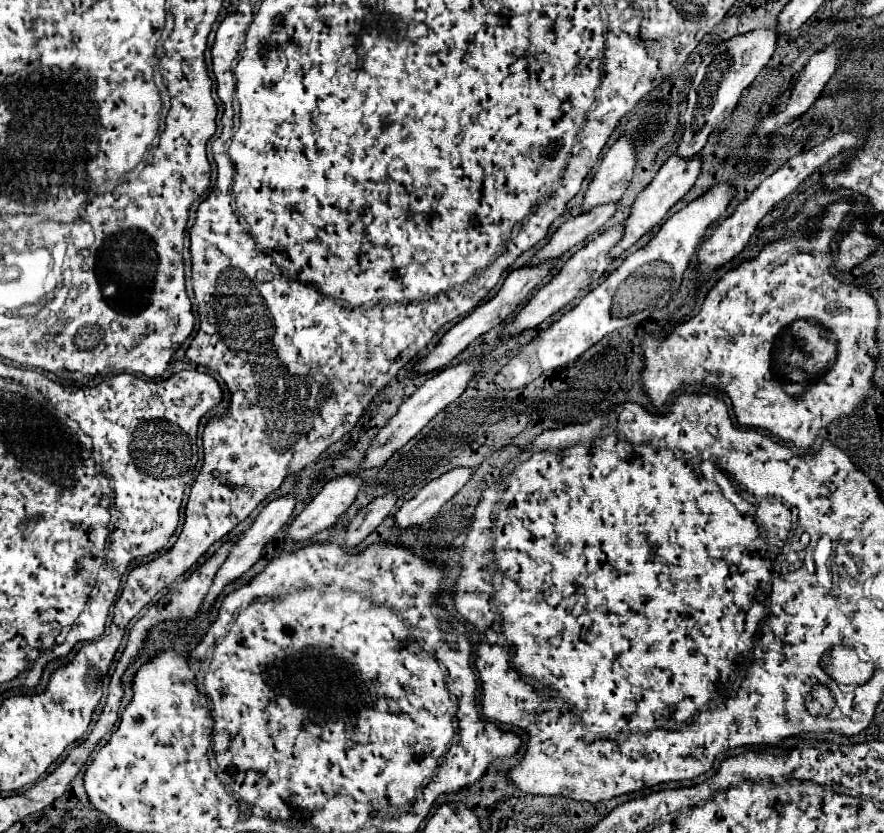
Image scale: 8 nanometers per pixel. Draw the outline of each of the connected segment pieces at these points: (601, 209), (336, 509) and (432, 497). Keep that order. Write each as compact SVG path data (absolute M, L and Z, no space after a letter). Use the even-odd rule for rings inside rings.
M605 203L605 205L597 205L591 211L577 215L573 219L567 219L557 231L555 235L549 239L549 243L539 249L535 253L535 257L531 259L531 263L539 263L545 259L557 259L561 257L565 251L569 251L571 247L579 245L581 241L585 241L587 237L591 237L593 233L599 231L599 227L605 225L605 221L617 211L617 203Z
M345 473L331 479L319 495L295 517L289 527L289 535L293 541L311 539L315 533L335 525L337 517L345 513L355 501L363 479L359 473Z
M459 467L427 483L411 501L403 503L403 507L395 513L397 527L407 529L413 525L423 525L469 481L471 473L473 469Z

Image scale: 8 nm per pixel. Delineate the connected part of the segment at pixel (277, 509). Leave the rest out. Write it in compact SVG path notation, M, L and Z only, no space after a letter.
M285 495L285 497L279 497L279 499L271 501L271 503L269 503L269 505L267 505L259 515L257 515L257 519L253 521L253 525L251 525L251 527L241 535L239 545L235 545L235 547L231 549L231 555L227 557L227 561L223 563L223 567L219 567L219 571L217 571L217 575L215 575L215 579L213 579L211 591L207 593L207 597L205 597L203 605L201 605L201 611L207 611L207 609L213 605L215 597L223 591L223 587L225 587L227 583L235 581L235 579L241 577L241 575L243 575L251 565L257 563L257 559L261 557L265 545L273 539L273 535L277 535L279 531L283 531L283 529L287 527L289 519L291 519L291 515L293 515L293 511L295 511L295 505L297 505L297 497L295 497L295 495Z

